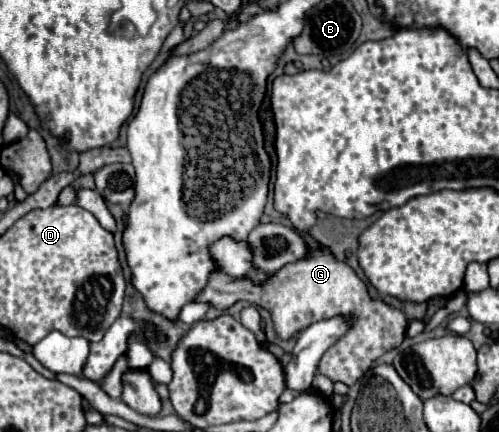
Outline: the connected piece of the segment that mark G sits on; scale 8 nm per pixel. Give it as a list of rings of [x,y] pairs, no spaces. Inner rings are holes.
[[[304,235],[302,239],[308,247],[308,257],[296,263],[288,263],[280,271],[270,273],[264,283],[256,285],[250,277],[230,277],[226,273],[216,271],[212,273],[208,287],[200,291],[196,301],[206,301],[218,309],[228,309],[232,303],[240,299],[252,305],[260,305],[272,313],[276,333],[282,339],[290,339],[304,327],[322,321],[324,317],[334,315],[350,317],[352,329],[336,345],[332,345],[330,351],[324,353],[318,371],[330,377],[332,381],[344,381],[348,385],[354,385],[370,367],[374,367],[374,363],[386,351],[402,343],[408,325],[406,315],[398,307],[372,299],[368,295],[366,283],[356,275],[356,271],[344,261],[338,261],[326,245],[316,241],[312,235]]]

